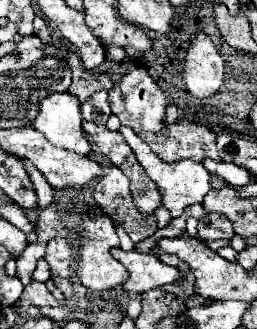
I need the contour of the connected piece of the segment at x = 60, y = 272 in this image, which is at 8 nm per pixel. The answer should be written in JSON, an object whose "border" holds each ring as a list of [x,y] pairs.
{"border":[[[55,237],[47,243],[47,253],[45,259],[51,267],[51,279],[57,283],[57,287],[63,291],[65,299],[73,299],[73,269],[71,265],[77,261],[79,257],[79,247],[71,245],[65,237]]]}

